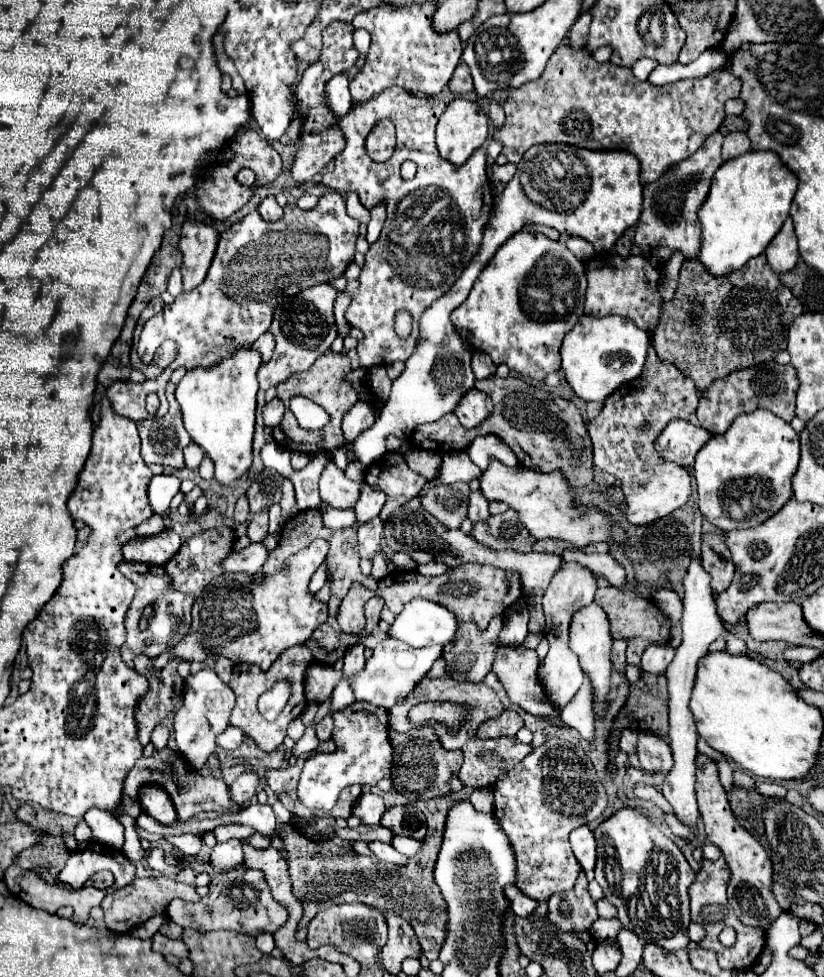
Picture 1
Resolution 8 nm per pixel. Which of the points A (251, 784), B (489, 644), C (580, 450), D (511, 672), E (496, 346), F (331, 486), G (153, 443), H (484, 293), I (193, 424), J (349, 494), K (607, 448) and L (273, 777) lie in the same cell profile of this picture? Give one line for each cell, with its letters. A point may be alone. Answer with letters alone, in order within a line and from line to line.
A
B
C
D
E H
F J
G
I
K
L

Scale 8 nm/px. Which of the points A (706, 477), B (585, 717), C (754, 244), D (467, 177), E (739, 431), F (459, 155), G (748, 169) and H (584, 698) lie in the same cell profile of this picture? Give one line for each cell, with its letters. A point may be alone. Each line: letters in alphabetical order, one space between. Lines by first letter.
A E
B H
C G
D
F

